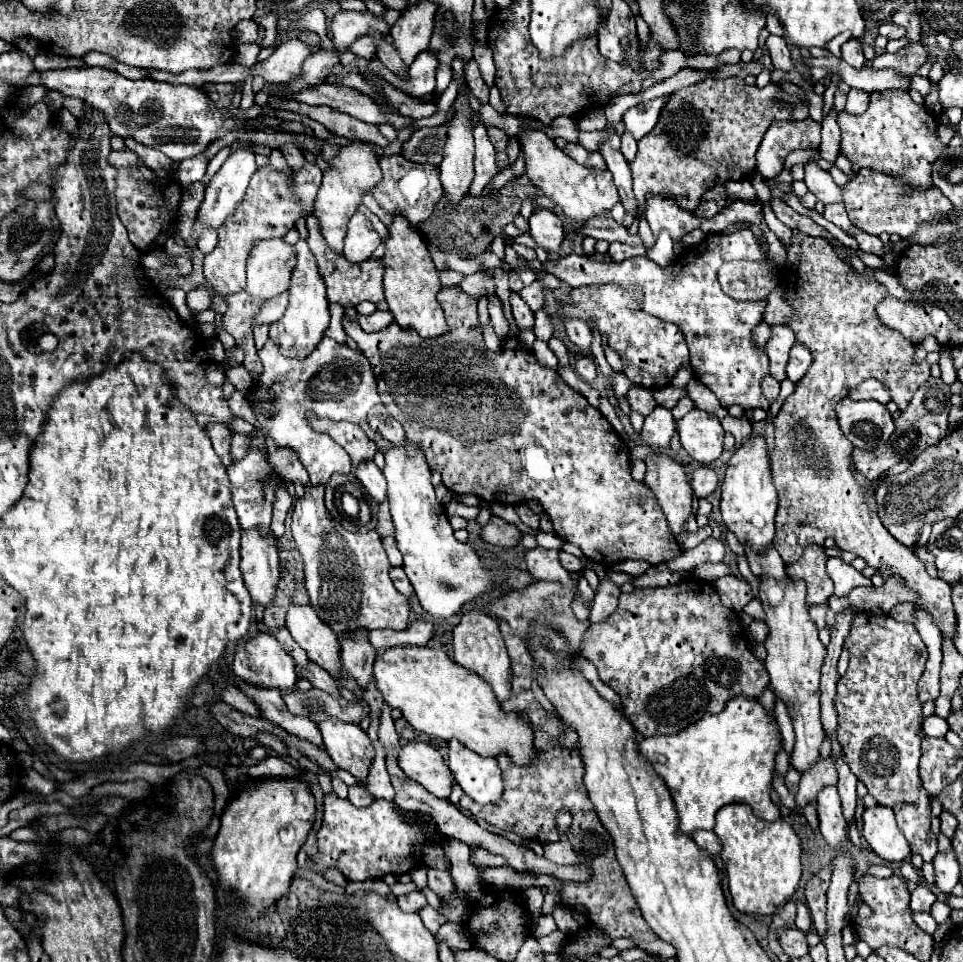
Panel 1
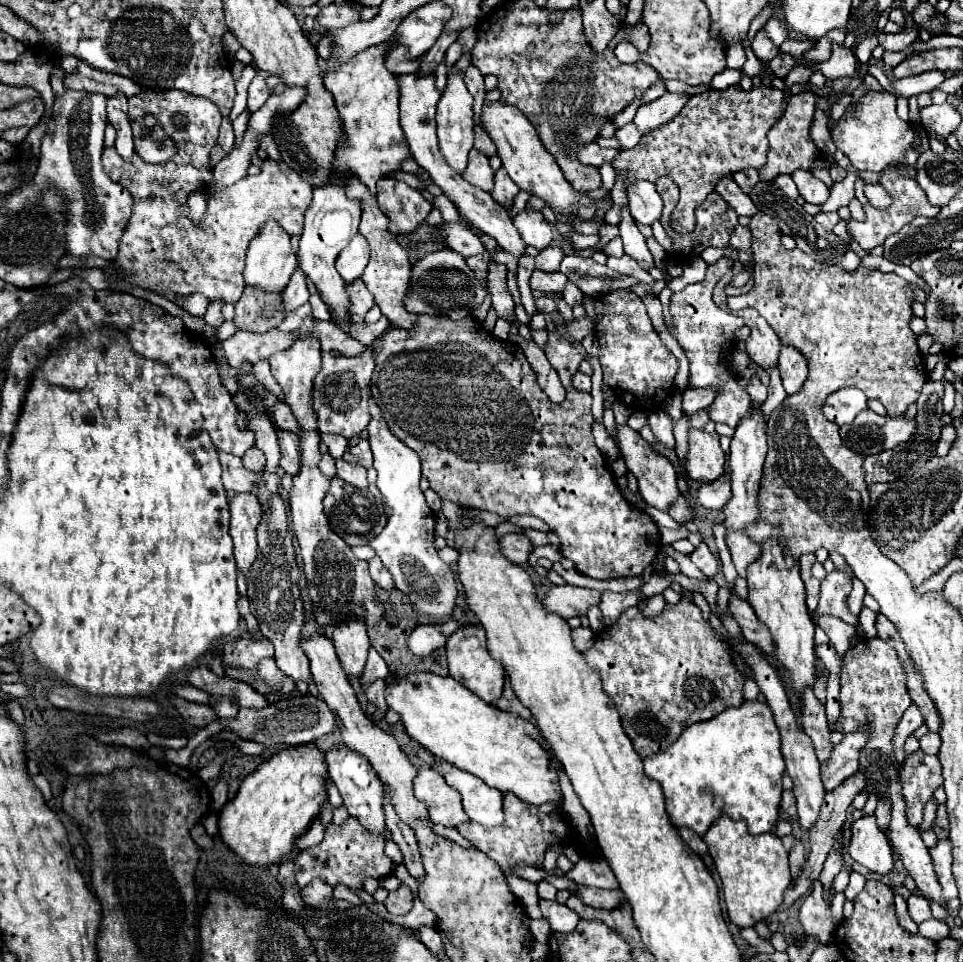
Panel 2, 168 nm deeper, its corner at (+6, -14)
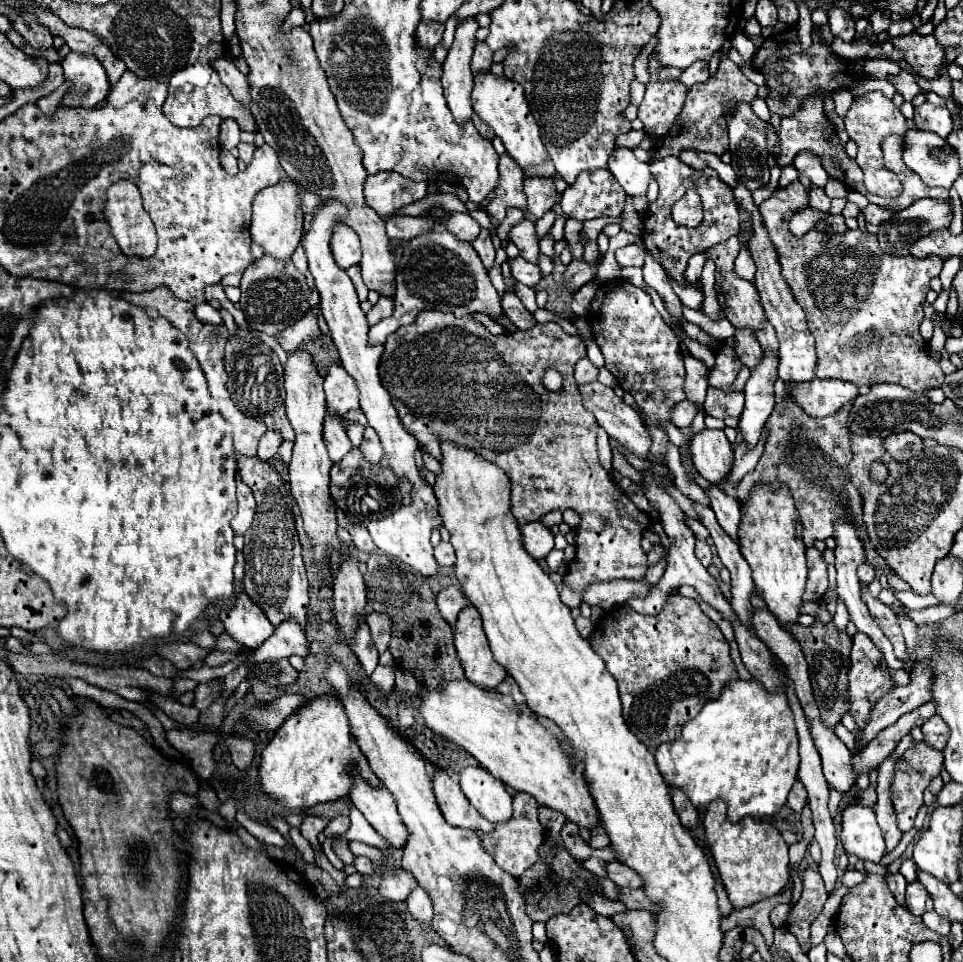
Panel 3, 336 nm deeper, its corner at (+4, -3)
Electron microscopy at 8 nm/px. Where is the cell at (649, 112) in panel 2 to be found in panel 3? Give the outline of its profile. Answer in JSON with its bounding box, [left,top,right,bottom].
[679,63,709,89]

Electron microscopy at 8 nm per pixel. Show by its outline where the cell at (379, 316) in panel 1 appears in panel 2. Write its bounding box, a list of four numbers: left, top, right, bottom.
[349,316,389,344]

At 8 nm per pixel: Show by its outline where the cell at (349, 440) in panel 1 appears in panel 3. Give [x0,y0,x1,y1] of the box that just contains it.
[359,427,383,463]

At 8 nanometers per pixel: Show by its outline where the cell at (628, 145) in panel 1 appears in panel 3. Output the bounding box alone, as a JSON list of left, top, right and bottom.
[631,79,645,107]

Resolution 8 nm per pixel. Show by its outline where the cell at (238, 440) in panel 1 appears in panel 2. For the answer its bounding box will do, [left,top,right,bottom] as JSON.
[243,446,265,472]

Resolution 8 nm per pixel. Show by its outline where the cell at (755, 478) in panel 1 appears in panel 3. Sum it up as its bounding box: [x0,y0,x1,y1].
[739,351,779,449]

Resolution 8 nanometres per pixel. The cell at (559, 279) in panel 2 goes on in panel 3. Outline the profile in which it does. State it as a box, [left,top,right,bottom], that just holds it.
[509,257,543,287]

